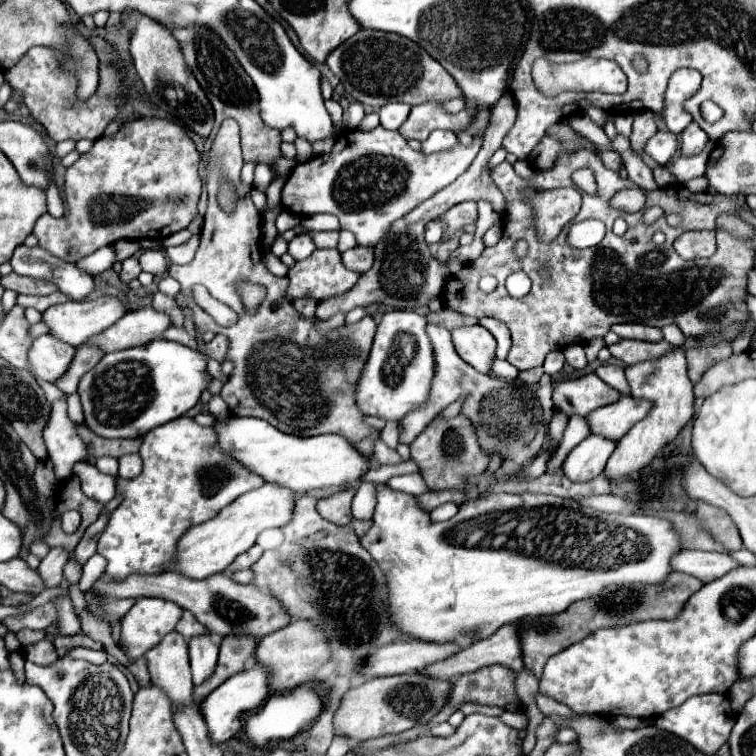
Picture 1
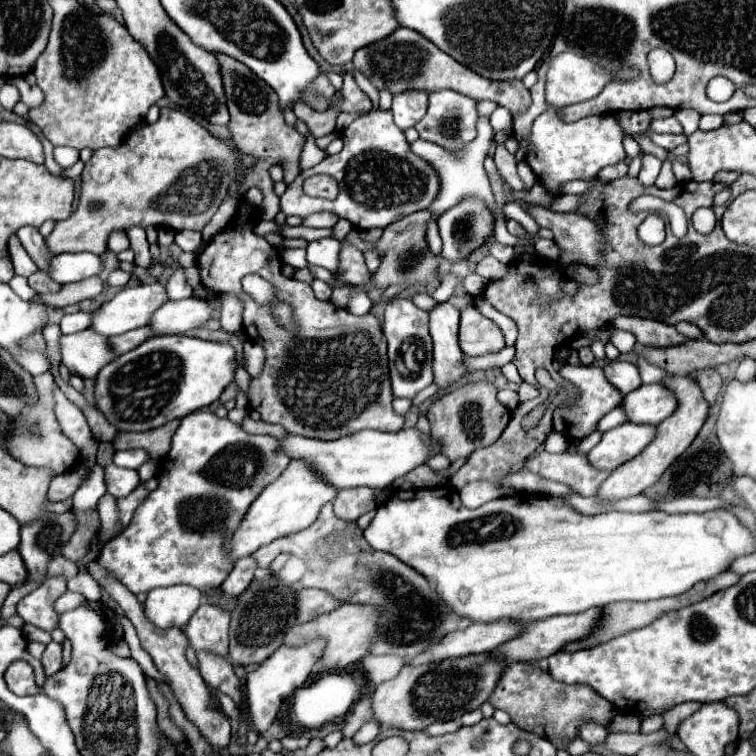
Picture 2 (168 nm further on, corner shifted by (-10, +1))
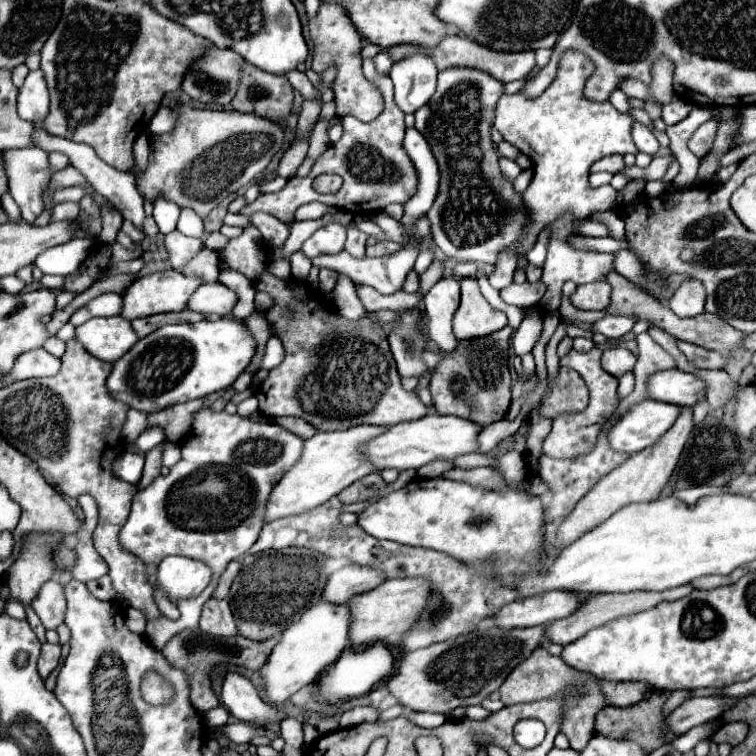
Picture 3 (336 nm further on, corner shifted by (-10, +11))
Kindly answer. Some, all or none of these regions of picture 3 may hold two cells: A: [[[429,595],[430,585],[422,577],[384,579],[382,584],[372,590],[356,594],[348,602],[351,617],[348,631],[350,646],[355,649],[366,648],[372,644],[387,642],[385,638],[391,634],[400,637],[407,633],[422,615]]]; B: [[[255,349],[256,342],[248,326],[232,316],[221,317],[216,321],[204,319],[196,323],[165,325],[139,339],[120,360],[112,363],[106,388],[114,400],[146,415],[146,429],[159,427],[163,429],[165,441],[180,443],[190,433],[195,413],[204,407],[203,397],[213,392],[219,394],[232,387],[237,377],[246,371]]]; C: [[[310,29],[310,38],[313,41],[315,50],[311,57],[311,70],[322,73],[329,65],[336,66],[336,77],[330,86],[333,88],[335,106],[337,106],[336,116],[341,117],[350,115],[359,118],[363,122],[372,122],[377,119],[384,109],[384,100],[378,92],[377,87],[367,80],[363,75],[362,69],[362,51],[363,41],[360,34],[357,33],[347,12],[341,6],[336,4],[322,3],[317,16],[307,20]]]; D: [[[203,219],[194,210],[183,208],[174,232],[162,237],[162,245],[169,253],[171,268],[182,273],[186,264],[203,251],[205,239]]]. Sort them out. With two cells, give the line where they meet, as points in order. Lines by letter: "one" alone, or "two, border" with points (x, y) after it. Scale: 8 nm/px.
A: one
B: two, border (201, 399), (195, 398), (175, 403), (146, 415)
C: one
D: two, border (175, 229), (189, 235), (202, 240)

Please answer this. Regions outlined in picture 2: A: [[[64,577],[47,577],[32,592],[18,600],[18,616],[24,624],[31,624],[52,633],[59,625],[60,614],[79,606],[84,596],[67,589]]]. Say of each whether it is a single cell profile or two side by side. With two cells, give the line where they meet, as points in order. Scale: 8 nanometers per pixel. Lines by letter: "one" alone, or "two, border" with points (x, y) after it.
A: two, border (67, 591), (54, 602), (54, 610), (59, 615)

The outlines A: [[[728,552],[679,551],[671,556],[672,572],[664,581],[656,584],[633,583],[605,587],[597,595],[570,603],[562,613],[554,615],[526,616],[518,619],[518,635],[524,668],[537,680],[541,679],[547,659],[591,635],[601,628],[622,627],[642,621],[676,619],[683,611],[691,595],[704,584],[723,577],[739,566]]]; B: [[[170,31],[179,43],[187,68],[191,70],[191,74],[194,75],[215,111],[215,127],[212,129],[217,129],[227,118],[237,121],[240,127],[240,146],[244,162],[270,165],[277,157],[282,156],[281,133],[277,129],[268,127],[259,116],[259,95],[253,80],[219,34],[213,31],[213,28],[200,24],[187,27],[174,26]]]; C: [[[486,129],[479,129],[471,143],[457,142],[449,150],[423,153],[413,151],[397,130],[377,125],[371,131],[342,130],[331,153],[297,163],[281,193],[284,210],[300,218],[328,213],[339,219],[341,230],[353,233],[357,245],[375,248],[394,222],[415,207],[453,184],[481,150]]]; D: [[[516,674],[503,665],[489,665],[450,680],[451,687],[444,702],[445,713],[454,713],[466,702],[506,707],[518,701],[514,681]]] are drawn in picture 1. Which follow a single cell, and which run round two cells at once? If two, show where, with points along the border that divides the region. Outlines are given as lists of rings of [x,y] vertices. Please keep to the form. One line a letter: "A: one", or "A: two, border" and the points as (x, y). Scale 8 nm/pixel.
A: two, border (672, 572), (685, 572), (695, 576), (704, 583)
B: one
C: one
D: one

